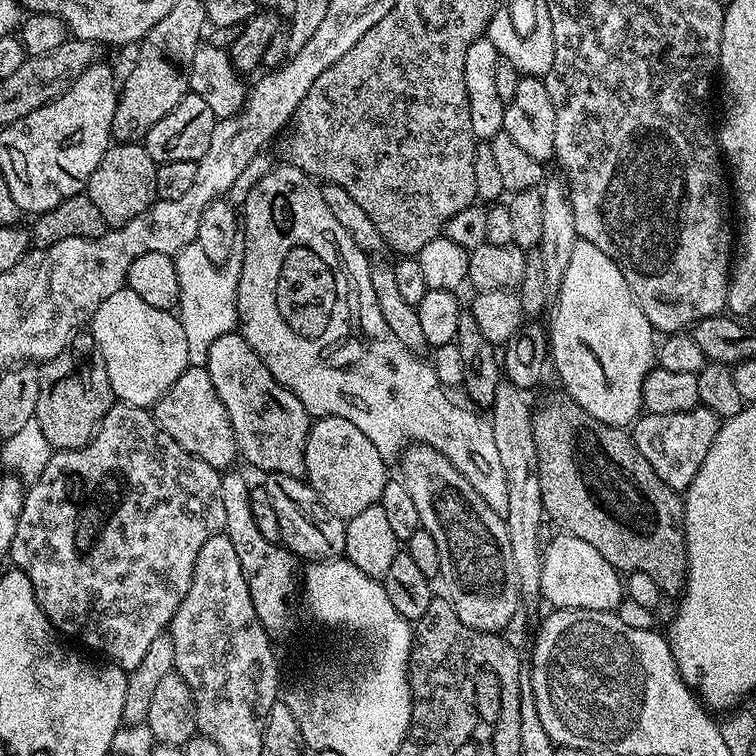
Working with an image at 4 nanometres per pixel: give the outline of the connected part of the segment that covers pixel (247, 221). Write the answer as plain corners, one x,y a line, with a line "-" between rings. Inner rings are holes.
277,167
270,174
266,174
266,178
262,178
262,182
258,182
258,186
254,186
254,190
250,190
251,197
246,198
246,202
242,206
245,258
242,266
243,276
236,292
239,335
243,336
246,343
254,350
254,354
258,354
258,358
262,358
262,362
268,365
270,374
274,374
277,382
291,388
293,394
302,402
302,406
306,406
309,416
313,418
337,416
346,418
346,422
354,422
354,426
358,426
358,430
362,430
362,434
366,434
366,438
370,438
370,442
374,442
378,454
382,454
385,462
392,462
392,459
395,461
413,442
429,444
429,446
437,448
472,483
474,490
478,490
480,497
494,511
501,514
507,513
506,474
502,470
502,458
498,456
498,445
494,442
494,430
491,423
485,417
483,420
482,417
475,416
471,412
471,410
473,411
471,407
468,407
469,409
459,408
444,393
447,392
445,385
441,384
440,375
436,372
435,367
431,363
423,364
417,353
411,352
405,344
398,342
398,338
394,338
386,318
382,318
382,310
378,306
378,302
372,295
374,292
371,277
372,268
366,266
364,269
365,264
368,263
367,257
357,249
354,238
350,238
350,234
346,234
346,230
342,230
342,225
334,219
334,214
330,214
330,206
326,206
326,202
322,202
322,194
314,183
313,177
306,175
301,168
283,167

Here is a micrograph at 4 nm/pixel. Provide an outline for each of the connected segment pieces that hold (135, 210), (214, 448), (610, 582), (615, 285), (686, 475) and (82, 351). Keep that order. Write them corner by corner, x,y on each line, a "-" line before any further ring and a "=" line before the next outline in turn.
116,142
106,150
102,162
88,179
86,195
102,213
109,229
121,228
126,222
148,211
157,199
156,163
146,154
143,143
=
207,367
185,368
174,386
170,386
170,390
166,390
166,394
162,394
156,401
154,415
162,431
170,434
174,442
202,458
202,462
228,470
235,465
232,463
238,460
234,426
230,414
226,412
226,406
222,404
222,398
218,396
218,390
214,388
214,382
210,382
=
560,534
549,548
547,545
543,549
543,553
540,590
543,599
548,599
553,609
578,608
582,612
610,612
619,609
622,603
621,573
612,568
610,562
606,562
606,558
602,558
602,554
598,554
598,550
590,546
590,542
582,542
582,538
=
577,239
554,308
552,328
550,324
550,360
564,383
563,391
578,402
586,414
594,414
594,418
607,424
631,425
641,415
644,406
642,390
648,373
654,367
658,344
655,339
652,341
652,323
646,314
642,314
642,306
638,306
622,270
611,256
602,254
598,246
=
703,406
694,410
686,410
678,414
654,414
653,412
641,415
631,425
630,435
638,446
642,458
654,466
654,474
666,482
674,491
683,493
693,482
718,434
721,426
719,416
=
91,342
78,344
63,348
53,360
43,361
38,368
40,381
35,423
40,425
46,442
56,450
87,444
114,403
110,374
106,374
102,354

